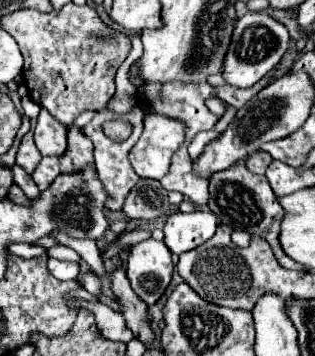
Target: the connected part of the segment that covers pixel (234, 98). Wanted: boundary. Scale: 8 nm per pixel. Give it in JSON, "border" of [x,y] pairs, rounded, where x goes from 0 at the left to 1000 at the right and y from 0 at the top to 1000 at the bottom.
{"border":[[[883,185],[851,202],[844,219],[832,219],[813,242],[800,242],[800,253],[756,253],[756,247],[737,247],[737,242],[717,242],[717,236],[711,236],[711,242],[686,242],[686,247],[679,247],[679,264],[686,264],[698,281],[717,281],[724,292],[737,292],[743,303],[768,303],[832,242],[844,242],[844,225],[870,213],[879,197]]]}

